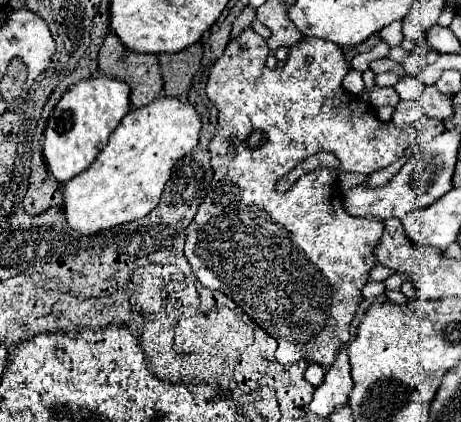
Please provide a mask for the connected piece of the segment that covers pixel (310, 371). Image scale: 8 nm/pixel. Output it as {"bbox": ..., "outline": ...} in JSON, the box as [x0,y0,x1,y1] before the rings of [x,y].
{"bbox":[304,364,324,386],"outline":[[[310,364],[308,368],[306,368],[306,372],[304,372],[304,378],[312,384],[312,386],[320,386],[320,382],[324,380],[324,368],[320,366],[320,364]]]}

